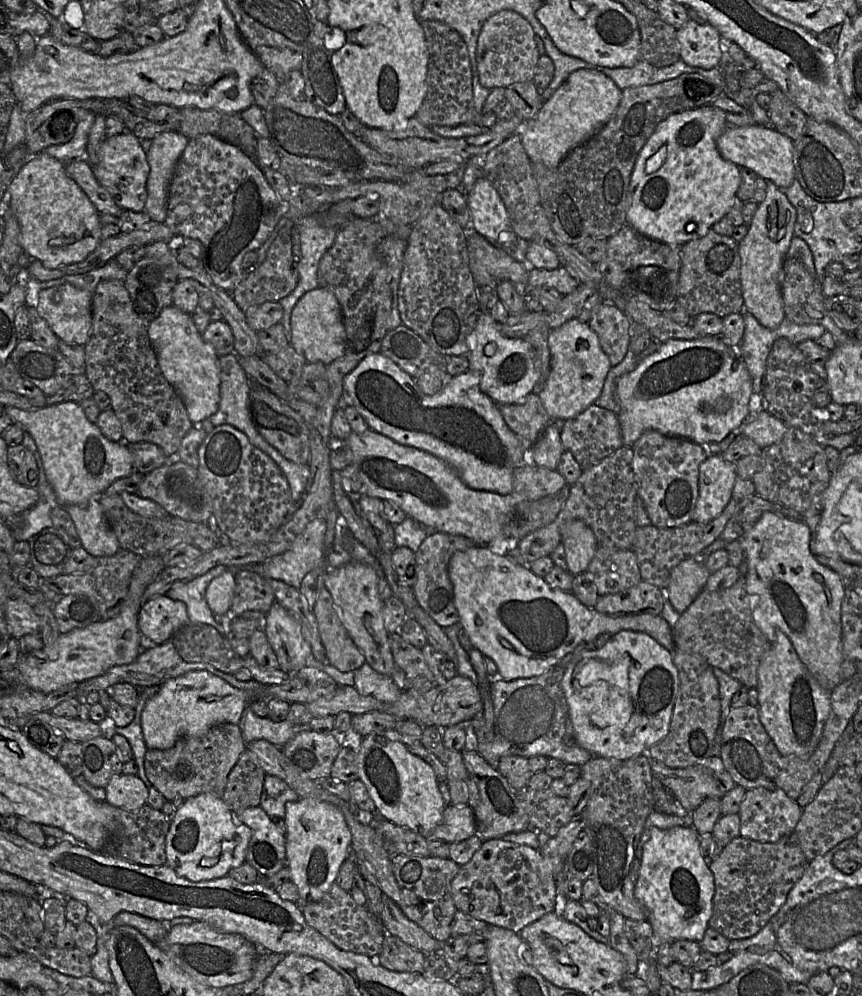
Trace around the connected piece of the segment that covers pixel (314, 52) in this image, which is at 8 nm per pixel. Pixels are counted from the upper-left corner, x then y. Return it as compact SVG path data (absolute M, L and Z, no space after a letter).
M314 17L313 33L308 47L303 52L300 67L305 82L306 99L333 115L340 115L346 109L345 96L332 63L333 52L340 49L344 43L341 29L331 27L327 22L318 21Z

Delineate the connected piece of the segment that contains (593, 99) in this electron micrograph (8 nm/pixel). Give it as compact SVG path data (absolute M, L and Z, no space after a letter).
M582 68L572 72L560 87L545 101L544 105L531 120L523 123L522 145L531 163L542 163L556 168L577 146L590 140L612 117L622 97L622 90L598 68Z

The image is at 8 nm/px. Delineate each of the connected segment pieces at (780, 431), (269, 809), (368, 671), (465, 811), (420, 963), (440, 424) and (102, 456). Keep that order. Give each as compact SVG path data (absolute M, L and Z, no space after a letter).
M767 411L757 417L747 417L747 421L737 432L753 440L761 449L765 449L781 440L789 428Z
M266 774L259 807L270 817L284 819L285 804L299 799L300 796L285 781L277 776Z
M367 662L355 673L354 687L364 696L372 696L382 702L394 702L401 693L390 676L375 671Z
M446 805L441 823L431 837L446 843L455 843L476 835L474 810L468 805Z
M385 934L380 954L374 961L396 972L419 973L425 971L426 955L398 937Z
M381 353L365 357L343 381L344 404L352 405L363 416L369 428L396 443L427 452L451 466L463 483L473 490L500 495L513 490L513 472L523 464L524 450L517 436L505 423L499 405L480 389L479 375L472 371L450 378L435 395L424 394L416 379Z
M78 402L56 403L37 410L12 406L4 408L12 421L34 439L47 480L60 506L83 505L99 498L115 480L135 471L134 459L127 444L108 439L96 423L87 419Z

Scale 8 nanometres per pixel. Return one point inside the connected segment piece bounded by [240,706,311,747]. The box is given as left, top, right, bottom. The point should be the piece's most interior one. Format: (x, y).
(253, 728)

